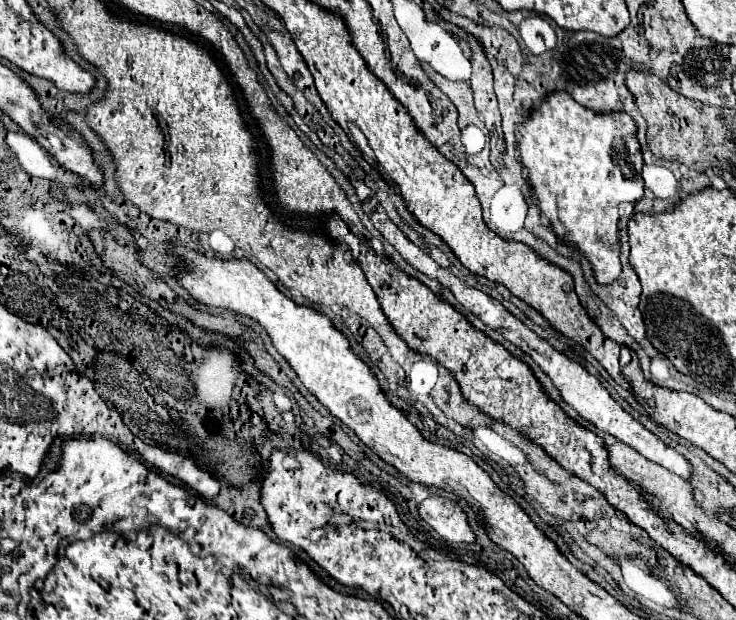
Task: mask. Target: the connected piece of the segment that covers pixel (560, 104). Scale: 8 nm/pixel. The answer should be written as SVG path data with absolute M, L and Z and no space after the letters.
M554 92L550 96L546 96L546 100L542 102L542 106L526 120L518 126L518 152L520 152L520 160L522 160L522 166L526 168L528 172L528 182L538 198L538 206L540 206L540 216L544 216L546 220L550 220L552 224L552 230L554 234L558 236L558 240L562 240L564 244L576 248L592 266L592 272L594 272L594 278L596 282L602 282L602 286L608 286L608 282L614 282L618 276L620 276L620 260L618 260L618 254L620 254L620 240L618 240L618 206L624 204L624 202L638 202L644 194L644 182L642 182L642 176L640 176L640 170L642 170L642 152L640 152L640 144L636 142L634 138L634 122L630 116L626 114L596 114L584 106L580 106L570 94L566 92Z

